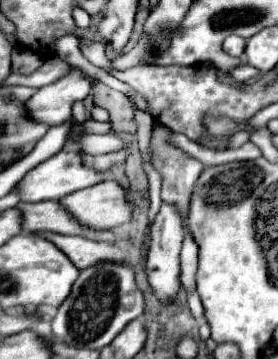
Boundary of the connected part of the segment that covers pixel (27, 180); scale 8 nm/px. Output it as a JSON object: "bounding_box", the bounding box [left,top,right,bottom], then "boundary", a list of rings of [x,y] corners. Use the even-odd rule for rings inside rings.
{"bounding_box":[19,101,107,203],"boundary":[[[82,101],[76,102],[72,106],[72,115],[77,121],[77,125],[69,131],[69,139],[67,143],[63,145],[63,149],[53,155],[51,159],[43,161],[41,165],[37,165],[35,169],[31,169],[19,183],[19,193],[21,195],[31,195],[31,197],[21,197],[21,201],[25,203],[37,203],[37,201],[47,201],[47,199],[53,199],[53,201],[61,201],[65,195],[73,193],[73,191],[79,191],[79,189],[85,189],[85,187],[91,187],[91,185],[97,185],[101,183],[107,175],[105,173],[99,173],[99,171],[93,171],[91,167],[85,167],[83,165],[83,149],[81,145],[73,139],[73,137],[83,137],[87,135],[85,131],[86,108]]]}

